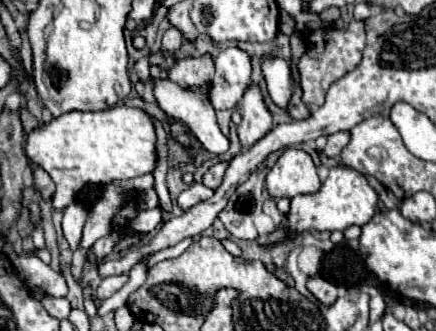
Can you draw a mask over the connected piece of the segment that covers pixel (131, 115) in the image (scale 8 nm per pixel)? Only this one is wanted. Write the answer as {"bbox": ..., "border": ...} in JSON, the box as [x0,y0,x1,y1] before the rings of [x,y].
{"bbox":[25,105,157,211],"border":[[[127,105],[109,107],[105,111],[69,111],[57,119],[51,119],[49,123],[39,123],[25,139],[25,155],[31,163],[43,167],[51,175],[57,185],[57,191],[53,195],[53,209],[63,211],[69,203],[73,203],[77,191],[85,183],[105,185],[117,179],[133,179],[143,173],[153,173],[157,161],[155,127],[143,109]]]}

